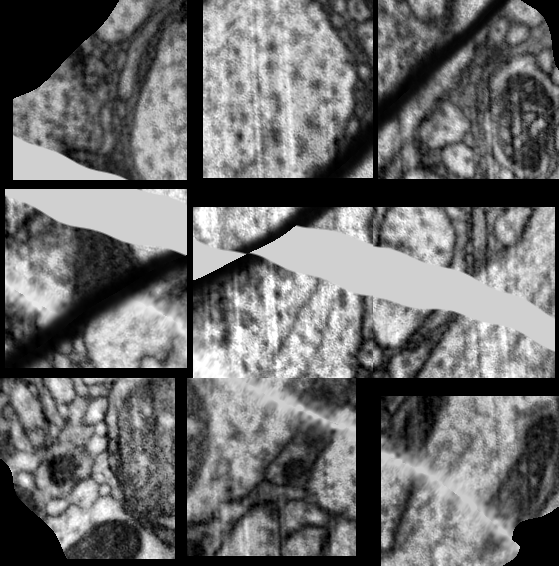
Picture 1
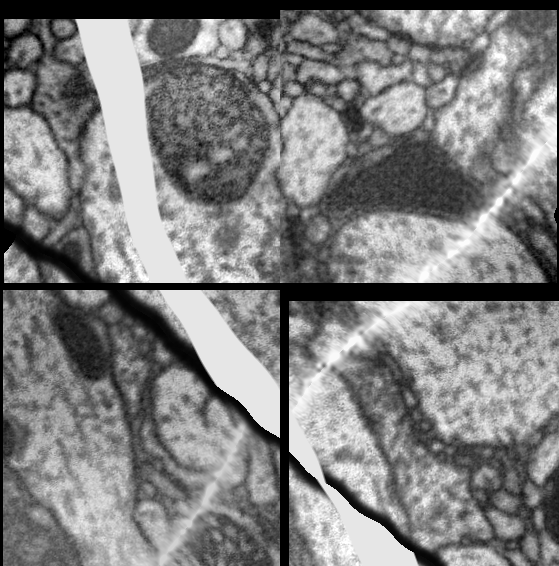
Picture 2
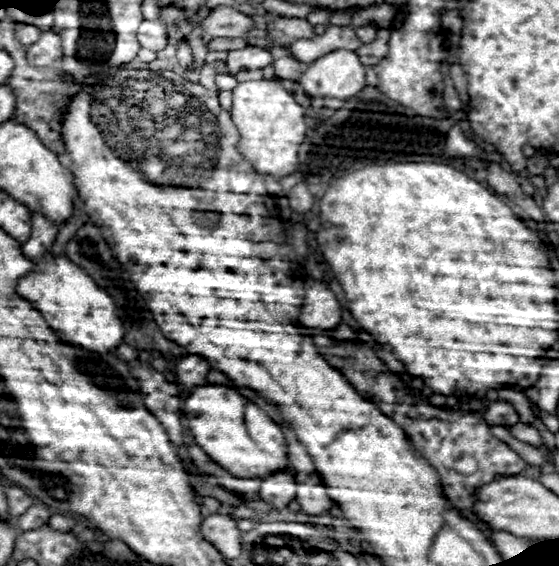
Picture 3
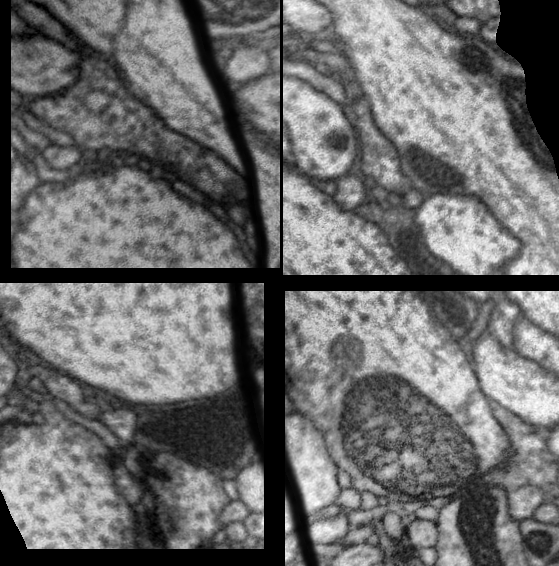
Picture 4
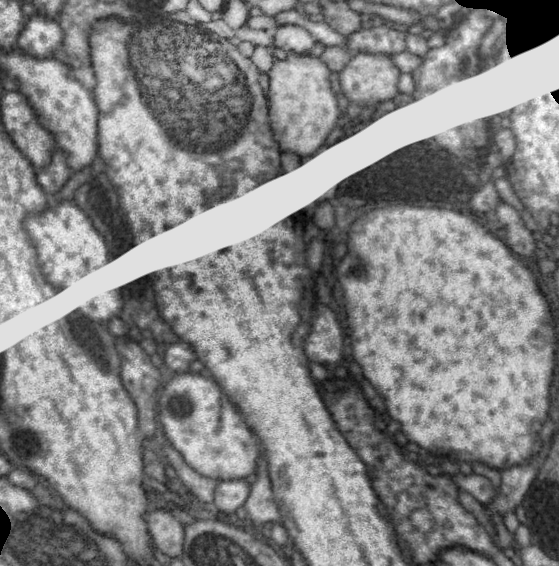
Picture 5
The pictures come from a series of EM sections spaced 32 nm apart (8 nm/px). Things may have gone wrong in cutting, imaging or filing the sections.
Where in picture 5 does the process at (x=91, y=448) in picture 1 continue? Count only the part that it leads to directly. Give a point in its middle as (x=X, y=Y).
(x=235, y=14)

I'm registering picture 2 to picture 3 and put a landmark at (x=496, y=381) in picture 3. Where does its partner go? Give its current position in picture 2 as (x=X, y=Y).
(x=496, y=440)

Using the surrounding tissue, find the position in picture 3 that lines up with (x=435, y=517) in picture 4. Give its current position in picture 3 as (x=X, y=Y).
(x=137, y=47)

